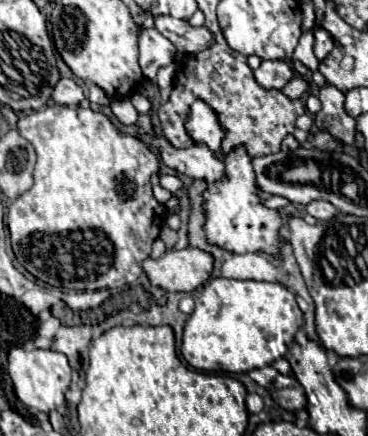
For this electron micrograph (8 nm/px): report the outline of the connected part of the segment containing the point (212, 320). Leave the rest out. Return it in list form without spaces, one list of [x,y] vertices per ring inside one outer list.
[[[212,279],[196,293],[196,307],[184,325],[182,357],[186,363],[200,371],[210,373],[246,373],[266,367],[288,353],[298,327],[302,325],[302,311],[290,289],[280,283],[266,281],[236,281],[236,279]]]

